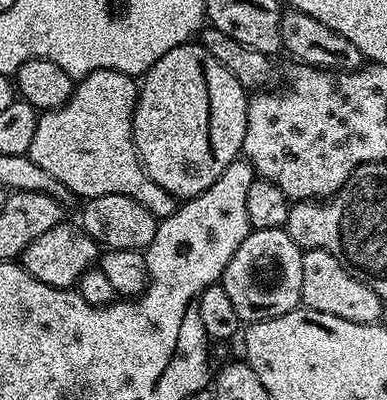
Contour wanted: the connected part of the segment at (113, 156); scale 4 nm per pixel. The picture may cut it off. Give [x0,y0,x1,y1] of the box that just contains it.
[28,71,176,219]

